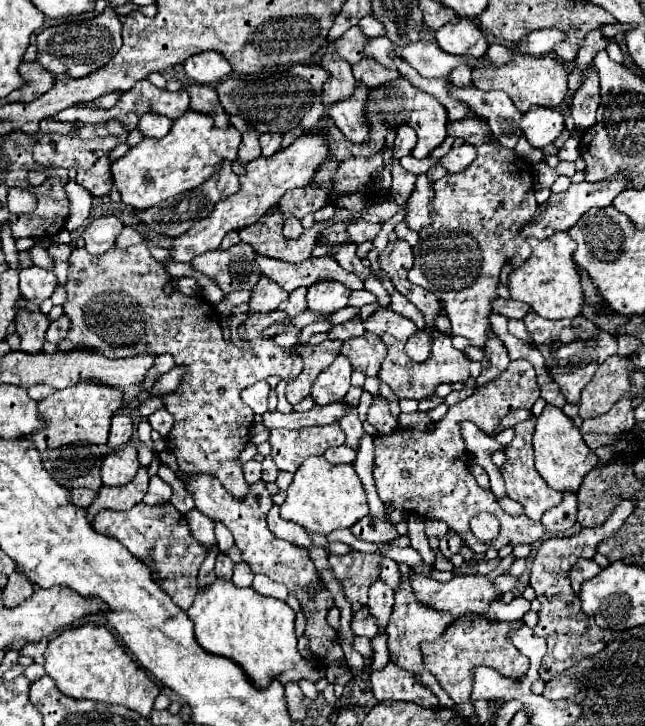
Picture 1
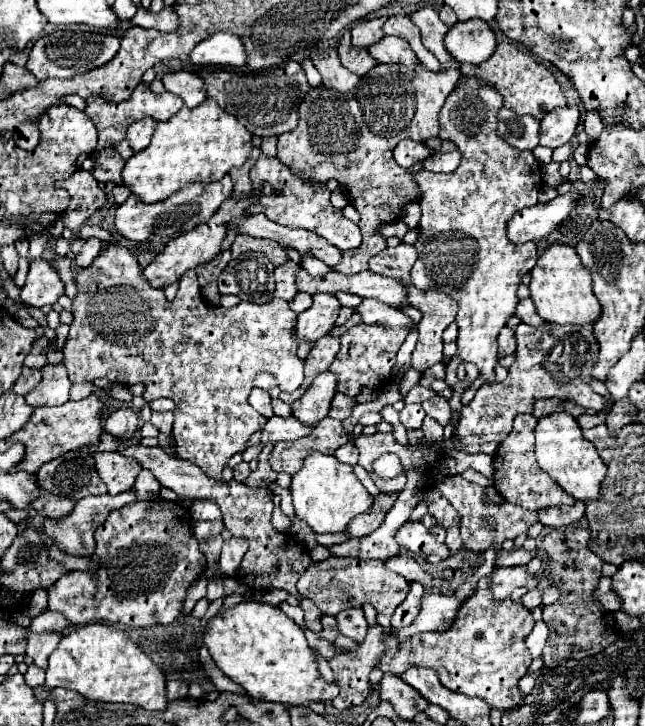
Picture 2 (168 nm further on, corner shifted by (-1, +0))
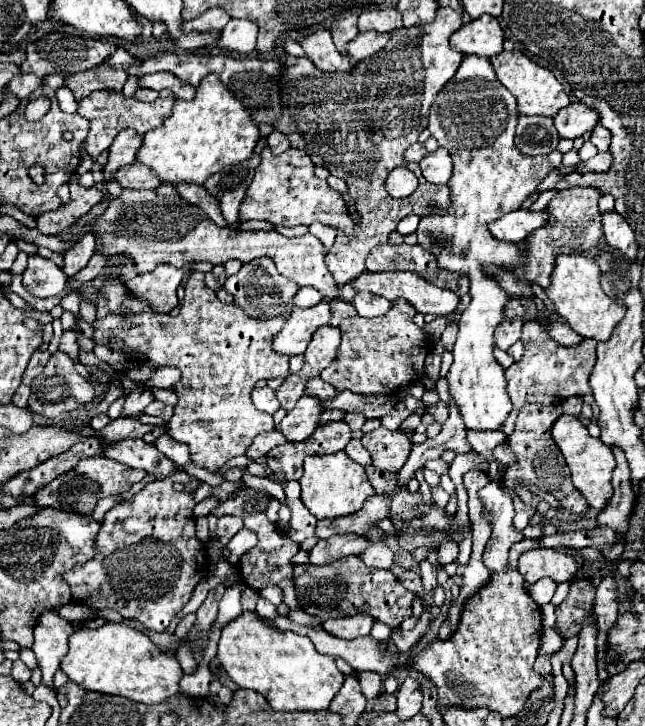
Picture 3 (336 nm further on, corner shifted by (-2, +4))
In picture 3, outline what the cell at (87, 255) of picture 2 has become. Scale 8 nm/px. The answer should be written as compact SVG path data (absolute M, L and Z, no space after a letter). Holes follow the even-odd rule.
M87 233L85 237L79 239L79 243L75 243L75 245L63 255L63 259L65 259L65 265L63 265L65 275L73 277L81 267L85 267L85 265L89 263L89 259L91 259L93 251L95 251L95 237L93 237L91 233Z

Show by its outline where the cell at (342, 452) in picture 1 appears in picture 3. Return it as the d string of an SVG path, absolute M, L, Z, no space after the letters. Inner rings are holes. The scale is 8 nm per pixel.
M351 439L351 441L347 443L347 447L345 447L345 453L347 453L353 461L357 461L357 463L361 463L361 465L369 465L369 463L371 463L371 455L369 455L369 451L361 445L359 439Z

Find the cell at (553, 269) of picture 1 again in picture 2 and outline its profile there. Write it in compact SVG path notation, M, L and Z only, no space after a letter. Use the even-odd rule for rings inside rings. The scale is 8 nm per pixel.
M554 243L546 247L530 275L532 275L532 281L528 287L532 293L532 301L538 309L538 315L546 323L586 325L586 323L598 321L602 307L592 293L592 279L586 273L586 269L582 269L580 257L574 247L562 245L562 243Z

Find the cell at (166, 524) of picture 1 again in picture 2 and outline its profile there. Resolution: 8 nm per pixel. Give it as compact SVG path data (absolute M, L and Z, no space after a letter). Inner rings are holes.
M162 497L148 499L148 501L134 501L134 505L124 505L122 509L112 511L106 517L106 521L100 525L100 529L96 529L96 543L98 543L98 547L96 547L96 553L94 553L94 561L98 561L98 565L96 565L94 573L66 573L48 589L48 611L62 611L72 625L86 625L86 623L98 623L98 621L124 623L124 625L130 625L130 627L134 627L134 625L136 627L170 625L182 611L188 587L196 579L200 579L204 569L206 569L206 557L198 549L198 541L194 541L194 537L190 537L190 515L188 515L188 511L182 505L178 505L176 501L166 501Z

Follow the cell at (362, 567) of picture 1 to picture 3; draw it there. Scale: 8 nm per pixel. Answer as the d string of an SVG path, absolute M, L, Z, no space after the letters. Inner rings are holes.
M357 555L343 557L331 565L295 565L295 591L305 613L315 617L343 617L355 613L369 613L387 623L391 629L399 627L403 617L411 615L413 593L407 591L389 569L373 569L363 565Z

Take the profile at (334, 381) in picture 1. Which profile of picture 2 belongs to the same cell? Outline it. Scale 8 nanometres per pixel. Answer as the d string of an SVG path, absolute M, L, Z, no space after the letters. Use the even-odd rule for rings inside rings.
M326 371L312 381L312 385L306 389L306 393L298 401L290 405L292 415L298 421L302 421L306 427L316 425L320 419L328 415L334 393L336 393L336 375Z

